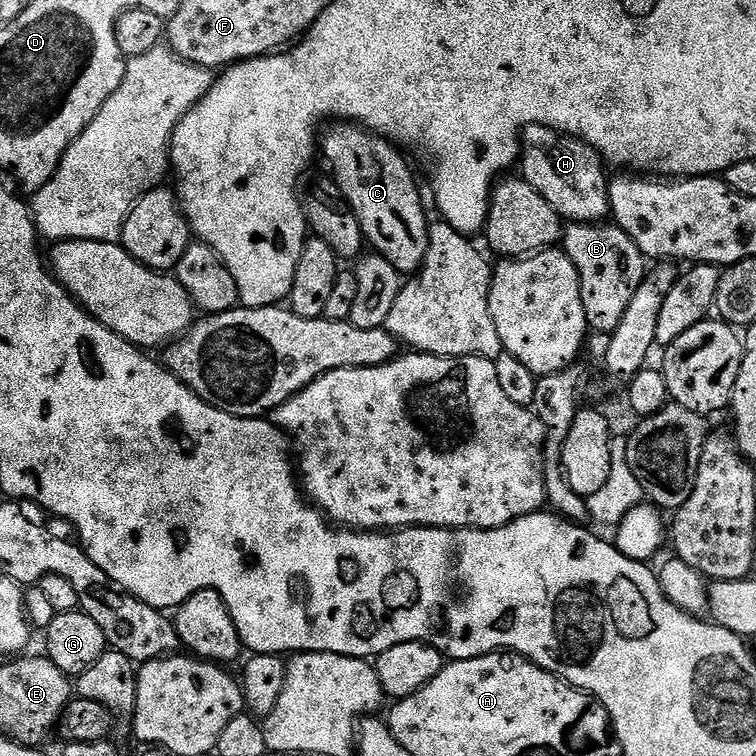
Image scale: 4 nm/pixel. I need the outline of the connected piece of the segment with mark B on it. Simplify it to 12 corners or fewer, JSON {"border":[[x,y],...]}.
{"border":[[569,223],[593,333],[611,334],[646,275],[615,223]]}

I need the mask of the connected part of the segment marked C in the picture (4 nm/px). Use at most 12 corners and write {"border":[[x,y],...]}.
{"border":[[351,122],[324,152],[365,241],[418,272],[430,219],[395,143]]}

